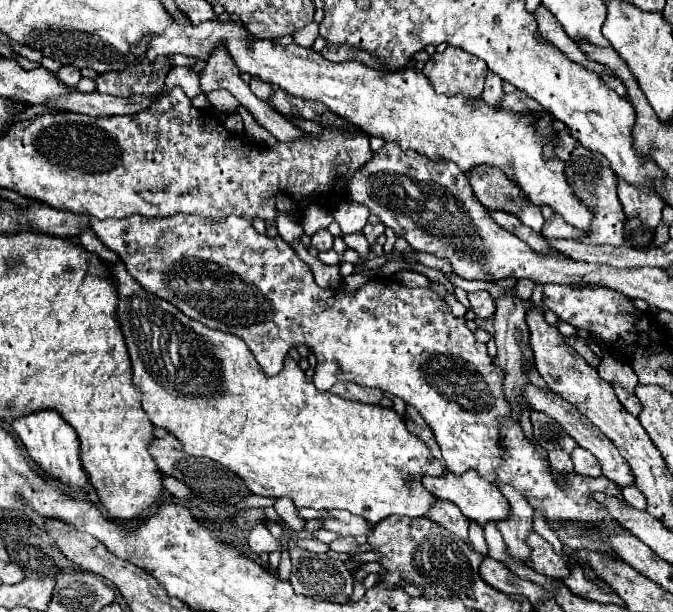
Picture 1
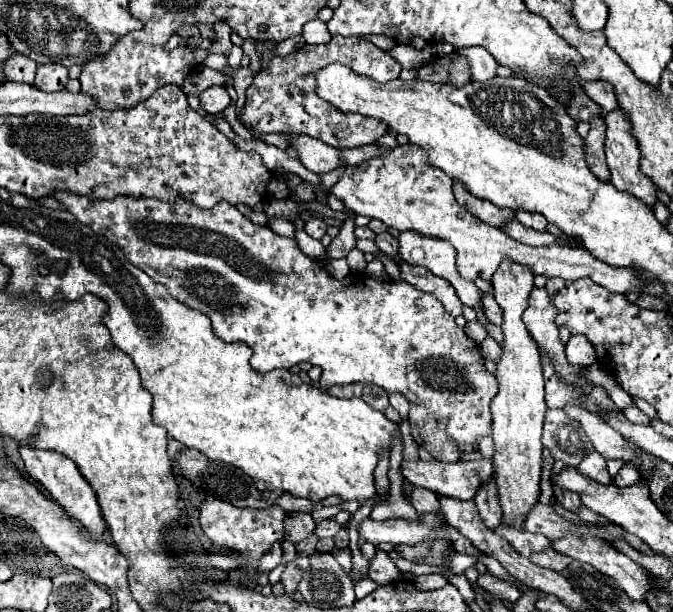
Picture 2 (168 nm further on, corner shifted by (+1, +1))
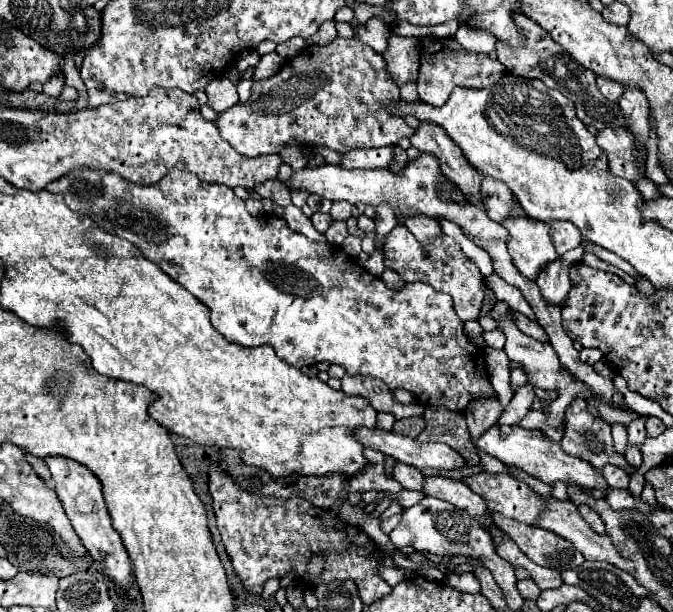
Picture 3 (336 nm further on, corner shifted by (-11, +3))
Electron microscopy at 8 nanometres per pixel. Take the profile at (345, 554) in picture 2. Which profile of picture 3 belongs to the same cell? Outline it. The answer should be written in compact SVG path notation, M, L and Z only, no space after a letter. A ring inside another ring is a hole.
M380 567L380 569L378 569L378 575L380 575L384 581L388 581L392 587L398 585L398 583L404 579L404 575L402 575L402 571L400 571L398 567Z

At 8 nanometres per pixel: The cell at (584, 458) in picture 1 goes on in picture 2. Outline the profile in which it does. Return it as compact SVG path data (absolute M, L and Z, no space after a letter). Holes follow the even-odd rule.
M590 453L588 457L584 457L582 459L582 463L576 467L582 475L586 475L586 477L592 477L594 481L598 481L598 483L602 483L602 485L608 485L608 483L612 483L612 479L610 479L610 475L608 475L608 471L606 471L606 459L600 455L600 453Z

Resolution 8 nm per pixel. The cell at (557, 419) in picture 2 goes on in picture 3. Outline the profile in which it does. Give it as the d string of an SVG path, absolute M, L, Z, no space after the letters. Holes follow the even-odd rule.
M576 399L566 411L566 431L562 447L566 453L592 463L596 469L612 463L626 467L626 471L632 473L626 459L614 451L610 425L604 419L588 413L586 401L582 399Z

